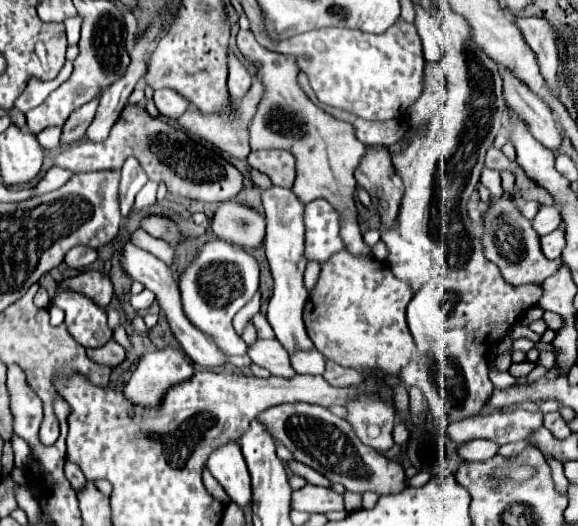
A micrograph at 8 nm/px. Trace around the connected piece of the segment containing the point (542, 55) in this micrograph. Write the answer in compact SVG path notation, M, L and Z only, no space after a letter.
M515 16L515 24L521 28L525 42L535 50L535 58L539 62L539 72L543 78L549 78L547 84L551 92L557 92L557 74L559 55L557 48L557 33L555 28L545 18L519 18Z

